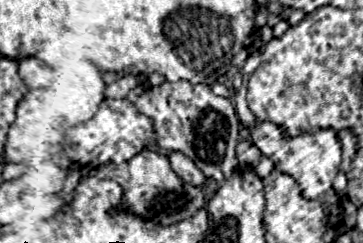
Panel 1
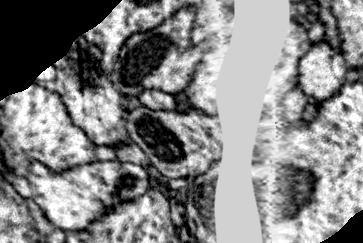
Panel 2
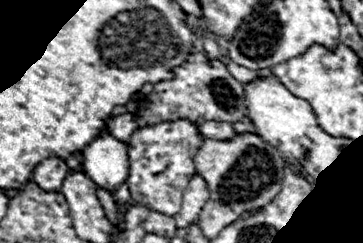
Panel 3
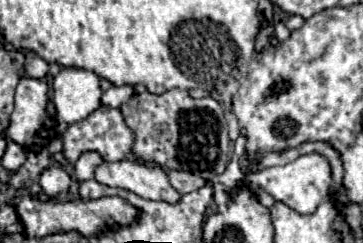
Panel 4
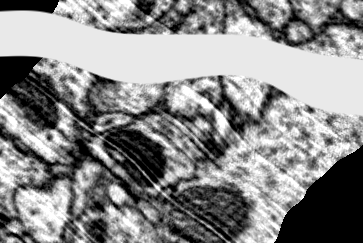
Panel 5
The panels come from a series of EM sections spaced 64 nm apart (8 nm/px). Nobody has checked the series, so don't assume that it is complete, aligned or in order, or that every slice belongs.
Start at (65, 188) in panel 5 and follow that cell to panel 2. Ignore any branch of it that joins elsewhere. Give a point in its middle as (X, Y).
(69, 200)

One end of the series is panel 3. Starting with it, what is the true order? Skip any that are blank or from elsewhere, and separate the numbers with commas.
3, 2, 1, 5, 4

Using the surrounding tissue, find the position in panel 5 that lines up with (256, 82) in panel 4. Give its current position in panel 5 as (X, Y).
(148, 240)

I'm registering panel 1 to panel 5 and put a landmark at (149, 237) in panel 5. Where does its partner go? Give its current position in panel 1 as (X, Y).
(255, 77)

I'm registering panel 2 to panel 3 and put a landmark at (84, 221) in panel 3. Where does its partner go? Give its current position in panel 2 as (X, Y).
(358, 18)

